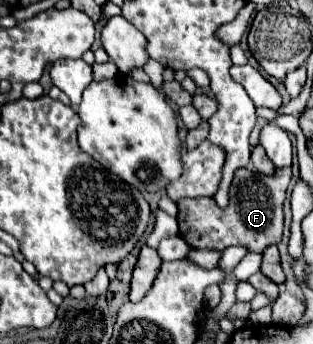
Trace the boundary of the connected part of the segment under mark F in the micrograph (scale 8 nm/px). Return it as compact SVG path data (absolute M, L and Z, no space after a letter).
M240 167L230 185L230 205L220 209L212 197L194 197L178 201L180 237L194 249L226 249L230 245L246 247L250 253L262 253L268 245L278 245L282 239L282 203L290 183L290 167L276 169L274 175L258 173L250 167Z

